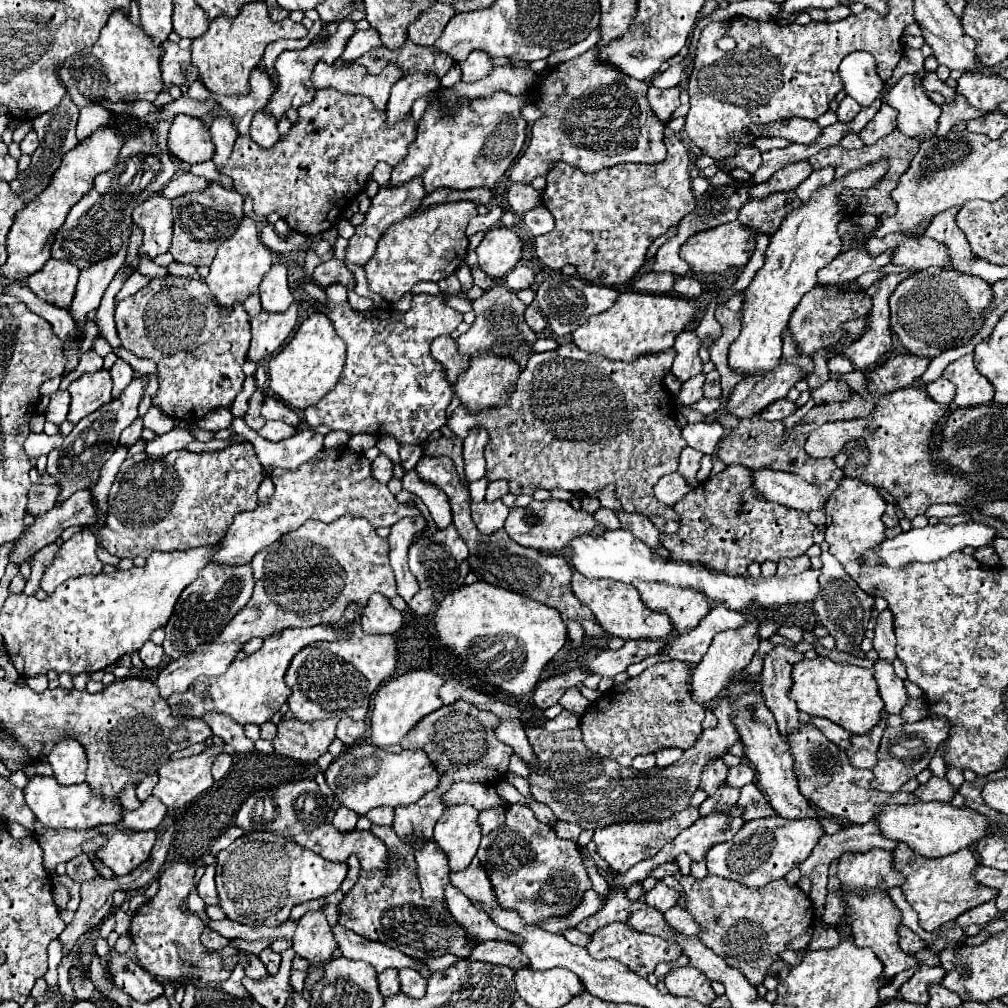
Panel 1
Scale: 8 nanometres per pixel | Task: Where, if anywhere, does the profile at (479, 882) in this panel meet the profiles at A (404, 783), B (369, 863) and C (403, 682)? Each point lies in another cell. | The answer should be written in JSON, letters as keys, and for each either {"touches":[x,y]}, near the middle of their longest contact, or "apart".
{"A":"apart","B":"apart","C":"apart"}

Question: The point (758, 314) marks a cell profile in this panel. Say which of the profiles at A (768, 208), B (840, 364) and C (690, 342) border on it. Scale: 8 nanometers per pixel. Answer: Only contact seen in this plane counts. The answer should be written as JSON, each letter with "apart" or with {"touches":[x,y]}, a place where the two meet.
{"A":{"touches":[784,219]},"B":"apart","C":"apart"}

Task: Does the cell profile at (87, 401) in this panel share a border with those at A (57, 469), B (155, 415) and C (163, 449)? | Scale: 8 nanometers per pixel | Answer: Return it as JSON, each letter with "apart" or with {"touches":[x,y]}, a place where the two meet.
{"A":{"touches":[95,409]},"B":"apart","C":"apart"}

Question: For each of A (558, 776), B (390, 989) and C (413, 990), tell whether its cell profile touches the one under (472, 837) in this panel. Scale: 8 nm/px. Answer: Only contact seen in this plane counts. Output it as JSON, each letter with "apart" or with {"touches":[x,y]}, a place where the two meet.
{"A":"apart","B":"apart","C":"apart"}

